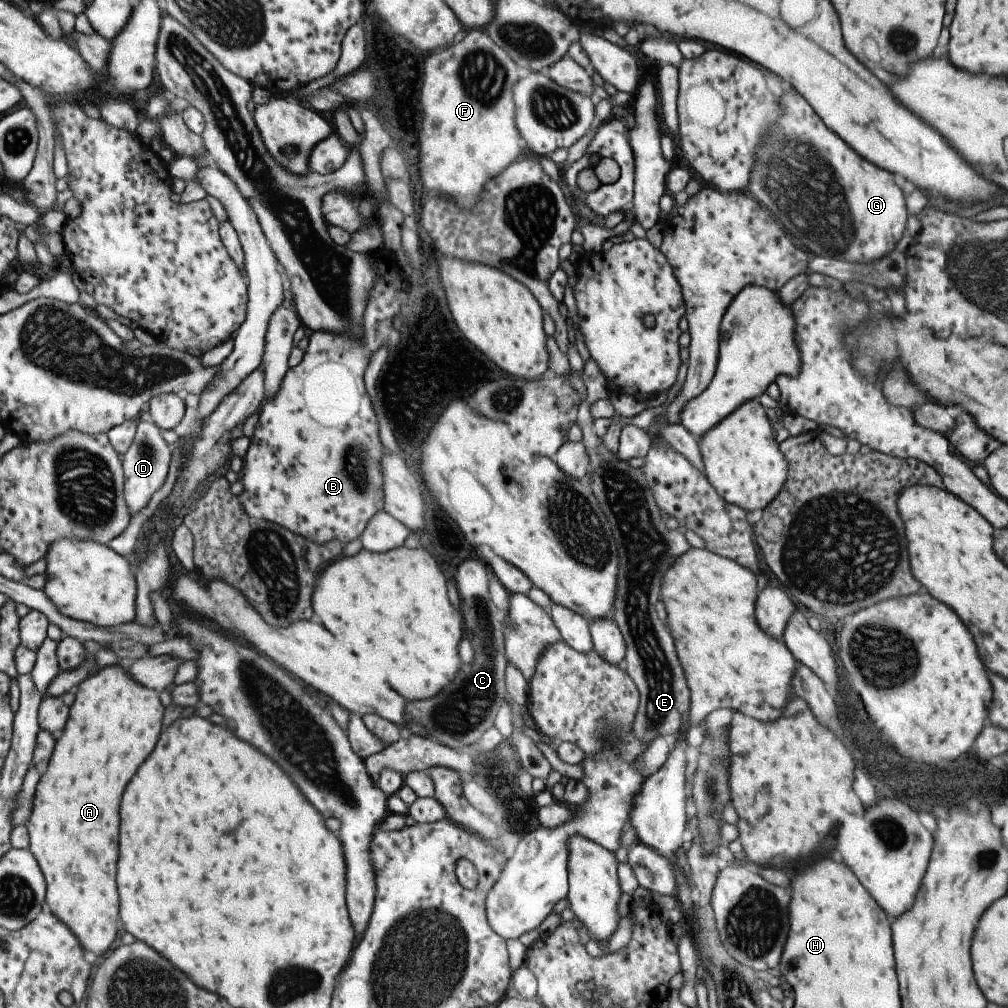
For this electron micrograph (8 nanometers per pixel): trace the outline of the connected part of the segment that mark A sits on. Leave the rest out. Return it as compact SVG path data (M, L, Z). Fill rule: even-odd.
M124 661L98 668L77 685L74 700L69 706L69 718L59 738L55 739L45 772L39 776L28 819L25 822L29 852L37 861L45 883L44 905L57 916L93 958L103 954L115 940L117 920L117 890L115 890L115 862L117 862L117 826L119 800L125 784L141 766L145 756L153 750L161 726L161 704L155 692L133 682L123 670Z

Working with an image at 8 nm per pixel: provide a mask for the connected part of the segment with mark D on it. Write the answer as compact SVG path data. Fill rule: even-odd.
M137 421L133 440L120 457L123 473L123 500L129 510L129 518L144 508L153 493L165 483L169 458L170 448L161 437L161 430L152 422Z

